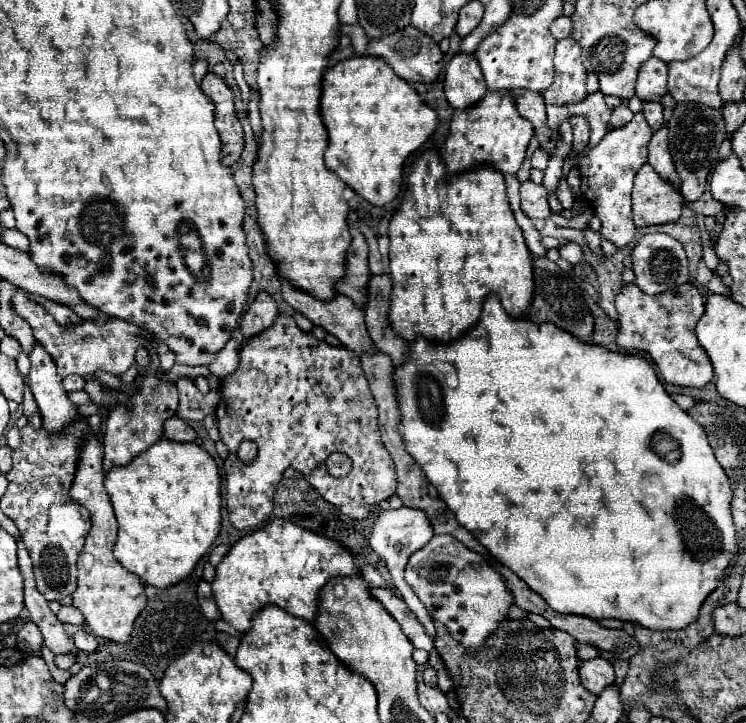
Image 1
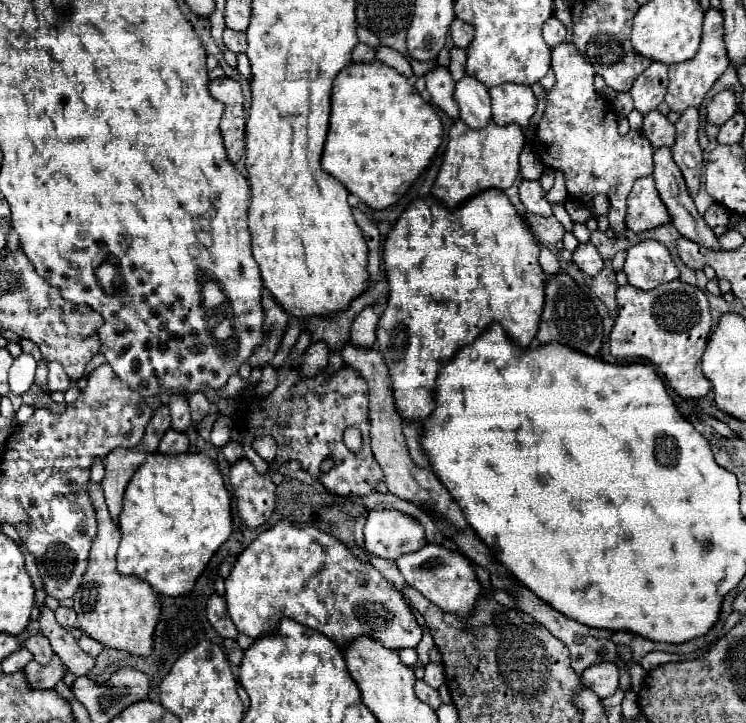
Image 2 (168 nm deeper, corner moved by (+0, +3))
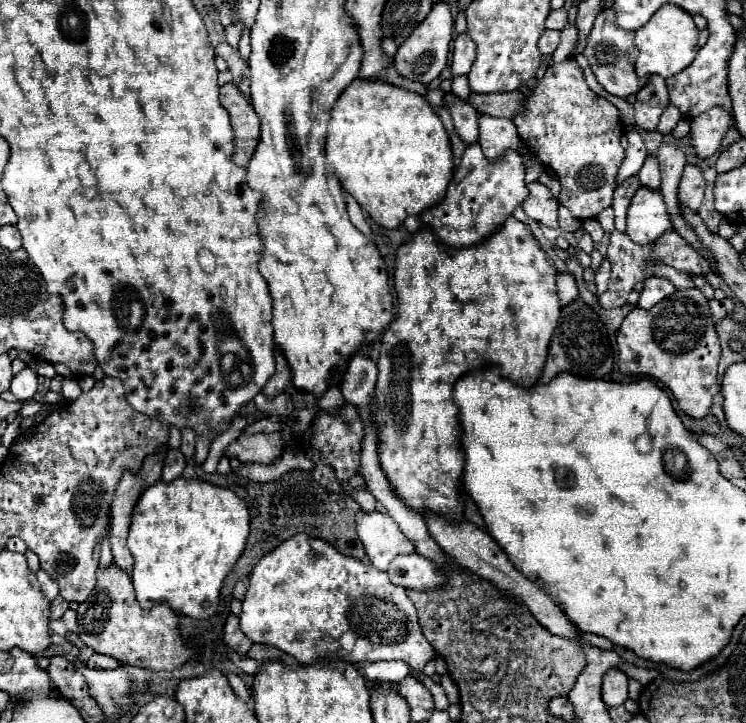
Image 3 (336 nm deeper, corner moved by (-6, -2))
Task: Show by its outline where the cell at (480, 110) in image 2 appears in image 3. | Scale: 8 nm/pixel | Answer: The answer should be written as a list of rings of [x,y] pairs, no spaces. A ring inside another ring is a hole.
[[[479,115],[479,145],[489,161],[501,159],[507,151],[521,151],[521,139],[511,119]]]

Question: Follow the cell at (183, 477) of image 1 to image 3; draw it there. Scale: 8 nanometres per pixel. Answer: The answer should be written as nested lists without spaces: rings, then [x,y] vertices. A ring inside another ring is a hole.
[[[199,479],[155,483],[143,491],[129,529],[129,549],[135,559],[133,587],[143,609],[167,603],[193,619],[215,615],[225,577],[245,551],[249,507],[233,491]]]

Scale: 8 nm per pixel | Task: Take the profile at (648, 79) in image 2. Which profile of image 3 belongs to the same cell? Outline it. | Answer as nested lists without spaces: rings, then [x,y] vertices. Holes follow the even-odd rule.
[[[651,75],[649,83],[637,93],[635,101],[637,127],[645,131],[655,131],[659,117],[667,105],[669,105],[669,93],[665,87],[665,79],[659,75]]]

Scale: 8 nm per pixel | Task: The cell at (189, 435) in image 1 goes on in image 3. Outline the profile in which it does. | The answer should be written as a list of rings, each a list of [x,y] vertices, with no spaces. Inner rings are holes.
[[[169,449],[167,455],[165,455],[165,461],[163,461],[163,477],[161,479],[165,483],[169,483],[169,481],[181,477],[183,469],[185,469],[185,457],[183,457],[183,453]]]

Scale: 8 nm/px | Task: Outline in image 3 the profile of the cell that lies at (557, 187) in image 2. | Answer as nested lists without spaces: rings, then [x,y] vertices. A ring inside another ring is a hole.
[[[559,207],[559,227],[565,231],[577,231],[577,229],[581,229],[581,221],[575,219],[569,209]]]

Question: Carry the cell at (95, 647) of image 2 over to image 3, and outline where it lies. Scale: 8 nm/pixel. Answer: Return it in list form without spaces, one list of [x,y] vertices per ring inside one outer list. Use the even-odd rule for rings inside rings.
[[[95,653],[85,665],[91,667],[91,669],[117,669],[121,663],[119,663],[117,659],[107,657],[107,655],[99,655],[99,653]]]

